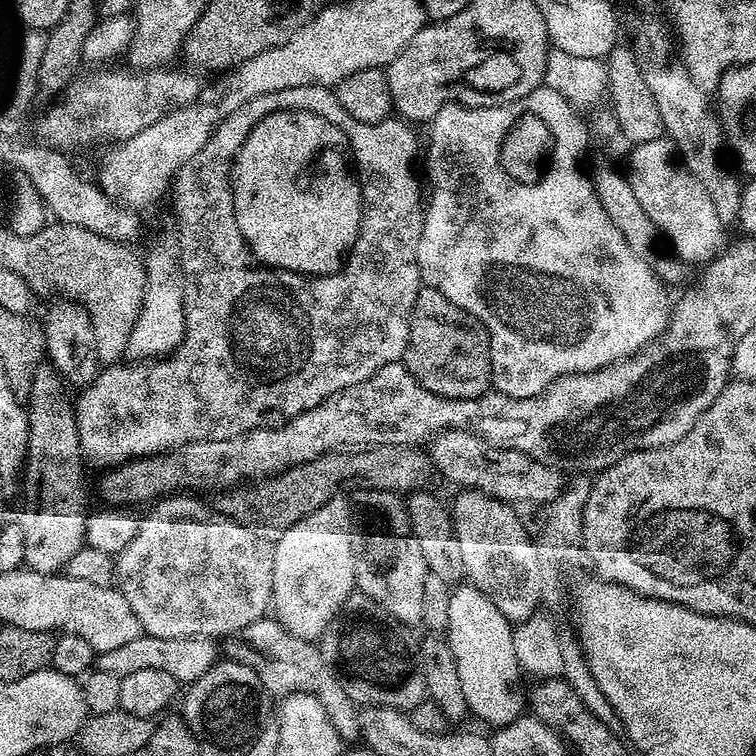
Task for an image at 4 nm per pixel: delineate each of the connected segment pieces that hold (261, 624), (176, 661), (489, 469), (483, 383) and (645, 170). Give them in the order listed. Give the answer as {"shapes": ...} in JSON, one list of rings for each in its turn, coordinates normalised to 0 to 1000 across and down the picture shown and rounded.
{"shapes":[[[[364,817],[337,820],[316,836],[313,847],[317,848],[312,852],[311,866],[344,890],[344,899],[361,922],[370,923],[389,915],[415,918],[426,929],[426,934],[431,934],[431,944],[437,944],[437,955],[442,955],[442,966],[447,966],[451,980],[471,981],[478,978],[478,938],[463,923],[463,918],[452,913],[452,902],[447,902],[442,886],[437,886],[414,848],[384,839],[384,833],[373,829]]],[[[188,839],[183,844],[176,844],[173,849],[156,854],[156,860],[140,860],[131,864],[126,882],[134,889],[157,896],[179,892],[181,886],[214,886],[239,906],[253,907],[258,899],[267,897],[267,892],[272,892],[287,878],[286,852],[284,845],[274,841],[209,844]]],[[[595,566],[573,577],[569,583],[569,602],[578,626],[586,634],[589,630],[595,639],[604,640],[604,647],[642,651],[656,661],[681,664],[684,668],[724,669],[747,648],[749,635],[742,620],[712,611],[701,606],[701,601],[660,593],[659,589],[643,585],[624,571],[612,571],[608,566]]],[[[557,380],[540,423],[540,462],[532,478],[563,516],[602,529],[632,526],[651,513],[648,447],[640,427],[601,405],[577,381]]],[[[872,180],[840,192],[835,200],[828,221],[833,251],[839,251],[860,294],[873,303],[882,327],[910,352],[930,352],[947,343],[959,321],[960,299],[950,288],[950,278],[944,278],[939,257],[934,257],[934,246],[929,246],[929,241],[923,241],[923,235],[918,235],[918,230],[909,228],[899,216],[888,184]]]]}

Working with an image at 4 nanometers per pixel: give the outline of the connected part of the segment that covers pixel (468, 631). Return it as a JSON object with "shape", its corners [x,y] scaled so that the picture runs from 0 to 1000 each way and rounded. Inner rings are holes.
{"shape":[[[614,770],[598,778],[590,845],[601,860],[601,877],[606,880],[606,898],[616,917],[620,943],[651,958],[652,964],[680,955],[696,937],[696,918],[688,913],[690,885],[685,865],[680,865],[679,829],[664,807],[626,772]]]}

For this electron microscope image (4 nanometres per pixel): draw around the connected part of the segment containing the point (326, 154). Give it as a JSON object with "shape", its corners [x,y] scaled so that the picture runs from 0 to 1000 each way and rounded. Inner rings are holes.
{"shape":[[[364,148],[356,153],[348,153],[336,167],[336,172],[331,172],[325,188],[320,188],[311,212],[304,218],[304,242],[310,262],[310,288],[315,294],[315,304],[320,304],[320,315],[328,321],[335,340],[345,351],[372,354],[380,360],[394,360],[398,365],[434,365],[438,360],[450,358],[466,321],[471,319],[471,311],[476,307],[481,255],[463,216],[460,185],[455,181],[455,175],[447,172],[447,167],[442,167],[442,161],[409,148]]]}

